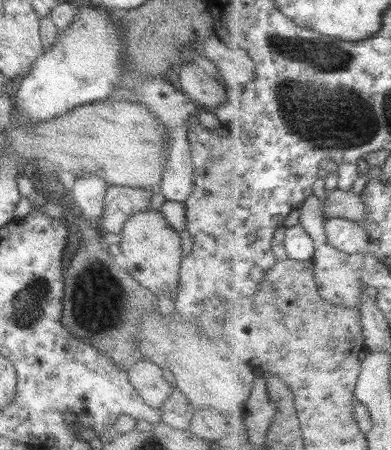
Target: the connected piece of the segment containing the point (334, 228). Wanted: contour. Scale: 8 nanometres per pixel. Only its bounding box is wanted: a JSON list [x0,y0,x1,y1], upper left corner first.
[326,218,370,254]

